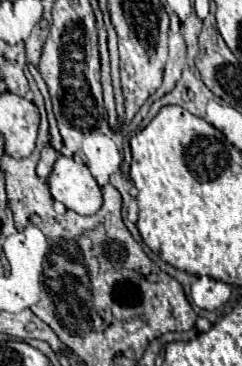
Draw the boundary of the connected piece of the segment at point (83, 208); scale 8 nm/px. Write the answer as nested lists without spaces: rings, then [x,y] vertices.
[[[60,156],[48,176],[50,194],[68,210],[78,214],[94,214],[102,206],[102,190],[90,174],[88,166],[74,158]]]

